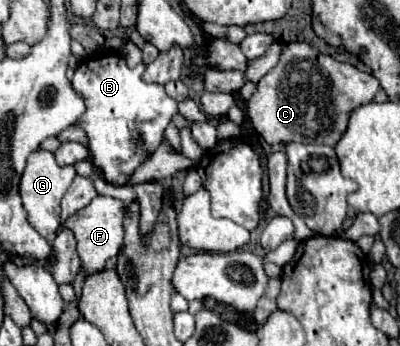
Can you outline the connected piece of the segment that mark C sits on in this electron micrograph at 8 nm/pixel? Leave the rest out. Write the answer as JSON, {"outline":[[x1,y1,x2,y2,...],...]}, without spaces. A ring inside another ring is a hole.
{"outline":[[294,42,284,46,280,62,258,82,258,90,248,100,248,116,268,144,294,140,336,146,346,130,348,112,368,104,378,88,380,84,372,74,320,54,306,42]]}

